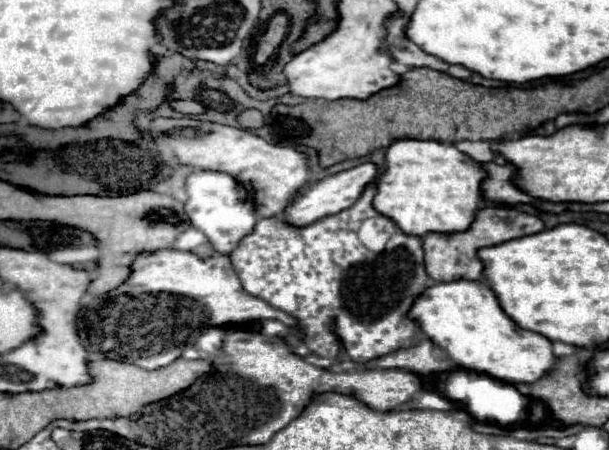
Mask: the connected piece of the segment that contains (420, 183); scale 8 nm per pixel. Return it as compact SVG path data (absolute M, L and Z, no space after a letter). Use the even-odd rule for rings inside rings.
M394 140L384 154L386 168L376 180L374 210L396 222L396 226L412 236L428 232L466 230L474 220L478 202L482 200L480 182L486 172L454 144L436 140Z

